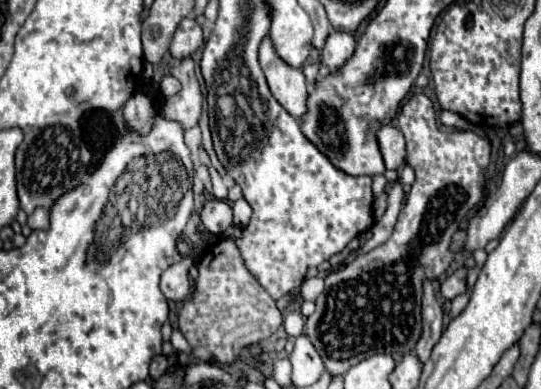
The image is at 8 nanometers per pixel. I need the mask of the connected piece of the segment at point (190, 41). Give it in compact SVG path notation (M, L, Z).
M187 17L177 27L169 53L173 59L185 59L185 57L193 55L201 45L203 45L203 31L197 21Z

